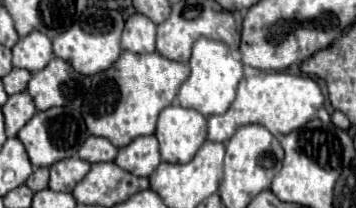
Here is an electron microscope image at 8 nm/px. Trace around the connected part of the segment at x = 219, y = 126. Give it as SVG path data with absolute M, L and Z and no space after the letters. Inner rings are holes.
M243 65L243 76L239 88L235 90L235 102L229 106L225 114L207 118L209 140L227 142L235 134L235 130L245 124L261 124L273 136L283 136L309 122L321 106L323 106L323 94L319 84L311 76L289 72L262 72Z

